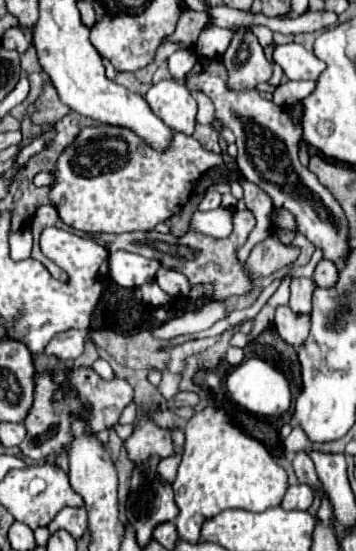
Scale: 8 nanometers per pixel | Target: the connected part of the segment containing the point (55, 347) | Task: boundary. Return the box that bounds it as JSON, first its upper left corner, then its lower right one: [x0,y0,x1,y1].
[45,330,87,362]

